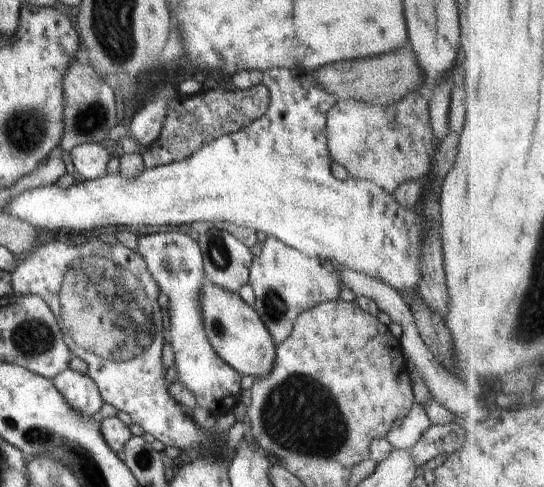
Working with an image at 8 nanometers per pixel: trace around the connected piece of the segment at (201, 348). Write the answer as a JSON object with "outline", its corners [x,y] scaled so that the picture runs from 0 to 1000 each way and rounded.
{"outline":[[[298,476],[254,485],[250,517],[268,538],[272,559],[294,595],[294,604],[309,610],[301,684],[320,725],[320,754],[327,784],[338,789],[346,805],[353,805],[364,838],[379,840],[395,858],[419,850],[441,825],[447,772],[399,731],[375,682],[375,653],[371,628],[368,628],[368,595],[375,587],[368,505],[349,483],[335,476]]]}

